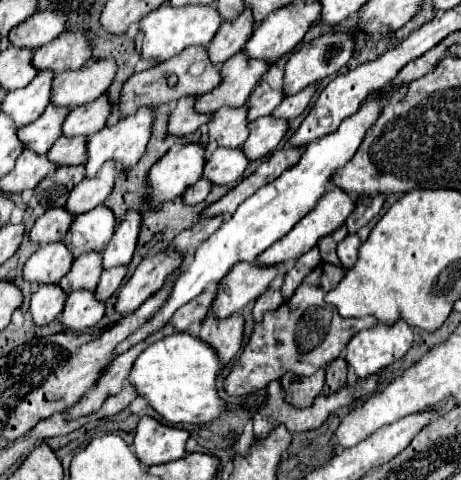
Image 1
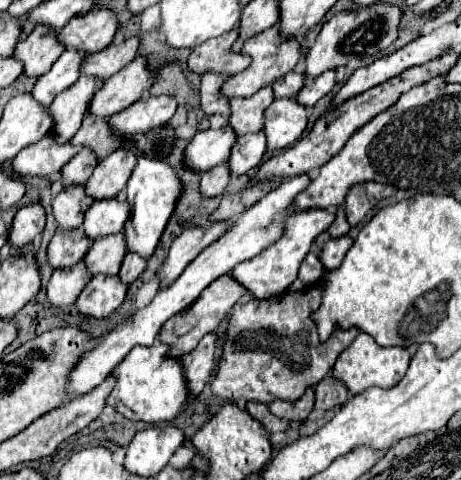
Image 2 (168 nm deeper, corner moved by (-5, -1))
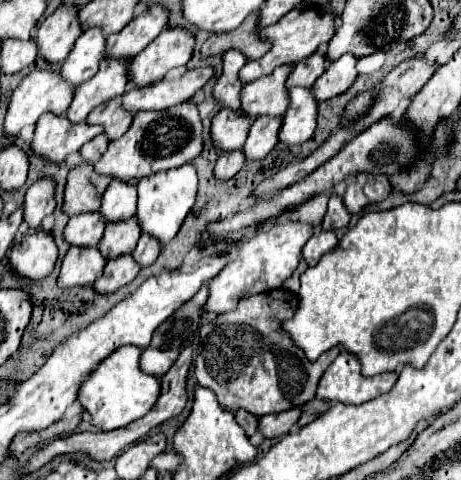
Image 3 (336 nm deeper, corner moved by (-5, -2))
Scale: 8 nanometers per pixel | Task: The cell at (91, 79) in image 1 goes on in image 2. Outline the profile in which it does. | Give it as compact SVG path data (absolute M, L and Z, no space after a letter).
M127 37L121 43L111 43L103 51L87 55L85 63L81 65L81 75L89 75L101 81L111 77L113 73L121 71L129 61L133 61L139 53L139 37Z

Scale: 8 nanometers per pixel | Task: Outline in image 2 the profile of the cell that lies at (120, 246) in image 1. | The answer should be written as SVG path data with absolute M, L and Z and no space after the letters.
M125 140L122 146L129 147L139 159L139 163L127 183L127 195L129 195L127 201L131 205L131 217L125 225L127 251L137 251L143 259L149 259L155 253L157 243L165 231L165 225L177 207L177 201L183 193L183 181L165 161L153 161L153 159L142 157L132 141Z

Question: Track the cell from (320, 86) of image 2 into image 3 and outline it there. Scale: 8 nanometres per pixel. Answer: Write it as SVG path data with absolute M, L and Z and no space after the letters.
M341 56L339 60L331 62L329 68L317 78L317 84L313 84L309 88L313 92L313 98L317 102L323 102L337 94L343 94L357 76L355 62L357 62L357 58L353 58L353 56Z

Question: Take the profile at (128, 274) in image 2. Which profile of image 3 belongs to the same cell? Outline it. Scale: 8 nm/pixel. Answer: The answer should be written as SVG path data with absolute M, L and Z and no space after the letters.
M141 236L139 238L139 242L137 242L137 248L133 250L133 260L141 266L141 268L147 268L149 264L153 264L155 260L157 260L157 256L159 256L159 250L161 250L161 244L155 240L155 238L151 238L151 236Z

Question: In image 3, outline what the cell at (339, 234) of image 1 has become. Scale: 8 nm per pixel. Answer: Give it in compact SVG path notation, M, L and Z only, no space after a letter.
M333 194L333 198L329 200L329 208L327 214L323 218L323 230L339 230L345 228L351 220L351 214L345 210L341 196Z

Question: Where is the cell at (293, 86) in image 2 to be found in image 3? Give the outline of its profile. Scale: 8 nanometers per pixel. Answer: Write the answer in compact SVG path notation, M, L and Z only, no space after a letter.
M319 48L317 52L313 52L309 58L297 62L287 78L287 88L295 88L295 86L303 86L303 88L311 88L313 82L323 74L323 70L327 68L327 60L325 60L325 48Z

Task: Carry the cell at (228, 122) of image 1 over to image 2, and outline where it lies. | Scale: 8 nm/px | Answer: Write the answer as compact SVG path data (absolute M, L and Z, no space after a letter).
M263 85L251 97L237 97L231 99L231 117L229 125L235 129L237 135L261 131L265 125L265 109L273 103L273 85Z

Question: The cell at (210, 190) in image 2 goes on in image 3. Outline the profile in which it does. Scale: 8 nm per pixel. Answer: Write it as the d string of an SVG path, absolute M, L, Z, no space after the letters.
M233 150L233 152L225 152L217 158L217 164L215 164L215 178L217 180L231 180L239 170L241 166L245 164L245 156L241 150Z

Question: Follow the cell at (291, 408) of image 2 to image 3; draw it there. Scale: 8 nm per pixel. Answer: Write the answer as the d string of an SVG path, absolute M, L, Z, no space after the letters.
M291 408L289 412L261 416L259 432L265 434L265 438L281 438L283 434L291 432L291 428L297 424L299 416L301 416L301 408Z

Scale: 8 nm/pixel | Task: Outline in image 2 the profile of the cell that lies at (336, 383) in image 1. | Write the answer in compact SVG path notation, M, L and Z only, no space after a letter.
M323 379L315 387L315 411L329 411L347 401L347 391L341 387L341 383L333 383L333 379Z

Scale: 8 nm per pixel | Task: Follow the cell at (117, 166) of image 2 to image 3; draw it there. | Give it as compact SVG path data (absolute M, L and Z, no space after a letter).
M183 102L161 112L139 112L133 118L131 128L119 140L109 144L103 158L95 164L95 172L121 182L137 182L159 170L183 166L201 154L201 130L199 110L193 102Z

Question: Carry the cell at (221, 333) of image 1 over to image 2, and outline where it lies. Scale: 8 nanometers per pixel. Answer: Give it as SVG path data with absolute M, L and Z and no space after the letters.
M215 333L205 335L191 353L179 359L189 395L197 397L205 387L205 383L209 383L209 379L213 377L217 359L219 359L219 341Z

